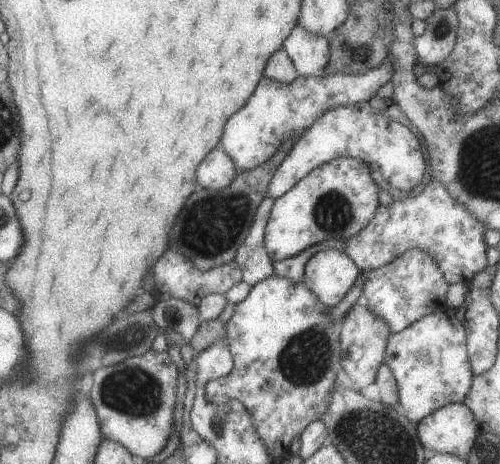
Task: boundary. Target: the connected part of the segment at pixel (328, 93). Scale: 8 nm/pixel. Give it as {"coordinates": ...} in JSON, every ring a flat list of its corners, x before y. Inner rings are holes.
{"coordinates":[[387,57,384,64,364,75,338,72,324,77,301,76,291,84,264,76,248,104,228,120,220,146,235,161,240,172,252,171,271,160,284,144,298,142,326,112,369,101,384,84,392,81,392,74,394,64]]}

